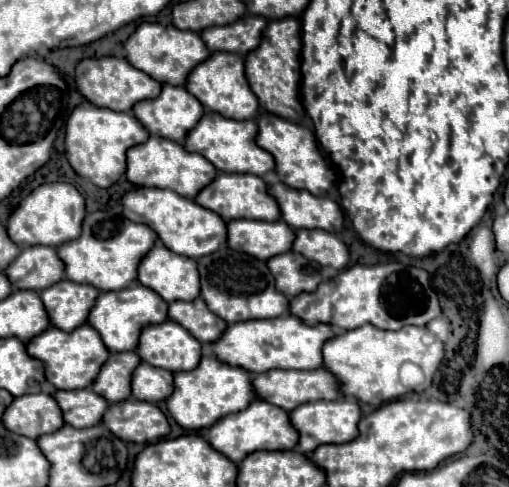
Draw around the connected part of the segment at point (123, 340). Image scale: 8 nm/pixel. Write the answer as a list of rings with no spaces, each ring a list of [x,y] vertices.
[[[132,285],[120,291],[100,293],[94,307],[90,309],[88,323],[100,333],[108,351],[112,353],[114,351],[134,351],[138,347],[138,335],[142,327],[164,321],[166,309],[168,309],[168,303],[158,293],[154,293],[152,289],[144,285]]]

